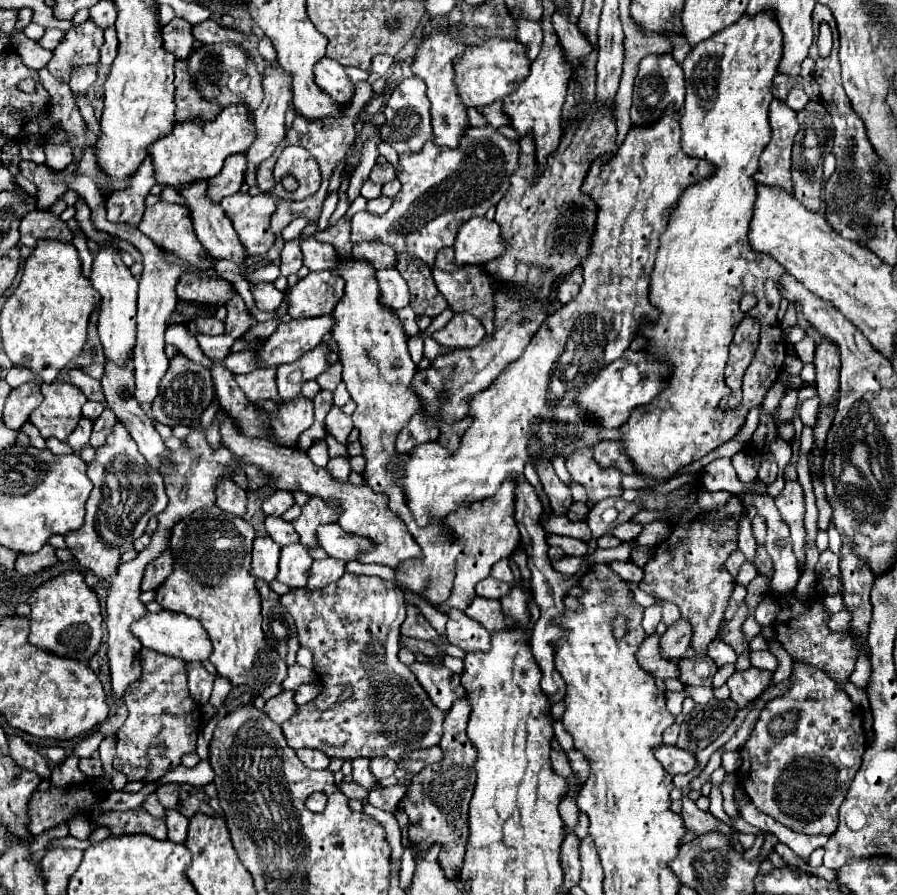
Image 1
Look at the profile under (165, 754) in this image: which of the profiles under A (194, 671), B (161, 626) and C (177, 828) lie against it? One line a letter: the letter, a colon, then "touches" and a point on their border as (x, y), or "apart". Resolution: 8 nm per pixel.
A: touches (189, 688)
B: touches (165, 654)
C: apart

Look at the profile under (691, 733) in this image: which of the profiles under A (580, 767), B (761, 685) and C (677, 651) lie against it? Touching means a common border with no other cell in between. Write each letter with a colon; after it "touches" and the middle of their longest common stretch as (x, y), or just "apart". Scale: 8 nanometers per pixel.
A: apart
B: touches (735, 702)
C: apart

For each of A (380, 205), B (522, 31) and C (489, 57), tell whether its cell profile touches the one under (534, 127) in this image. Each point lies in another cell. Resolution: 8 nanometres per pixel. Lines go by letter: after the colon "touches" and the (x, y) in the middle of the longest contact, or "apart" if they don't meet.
A: apart
B: touches (541, 41)
C: touches (519, 82)

